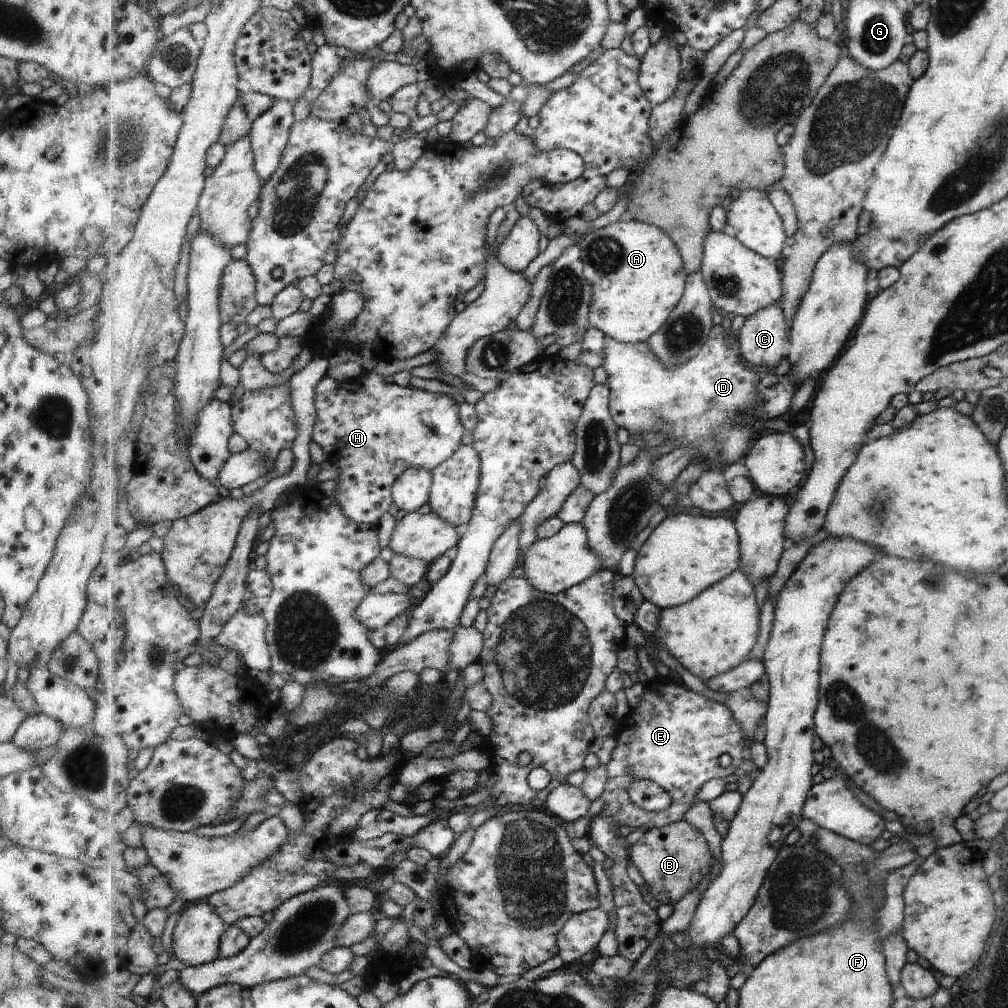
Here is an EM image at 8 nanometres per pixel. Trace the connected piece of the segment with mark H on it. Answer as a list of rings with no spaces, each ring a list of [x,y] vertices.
[[[369,372],[349,382],[339,382],[326,376],[316,388],[316,409],[318,415],[312,440],[323,448],[327,461],[339,468],[339,476],[335,479],[338,488],[333,496],[340,502],[345,514],[358,523],[376,525],[383,512],[387,512],[394,503],[392,488],[397,477],[413,467],[425,467],[430,471],[437,469],[460,449],[466,433],[460,406],[451,396],[388,384],[384,376]]]

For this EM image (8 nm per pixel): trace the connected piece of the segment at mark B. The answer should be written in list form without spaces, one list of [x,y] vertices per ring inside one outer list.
[[[684,820],[647,830],[629,851],[629,859],[644,879],[644,888],[661,905],[677,904],[686,894],[695,891],[707,874],[714,873],[719,864],[711,854],[705,836]]]

